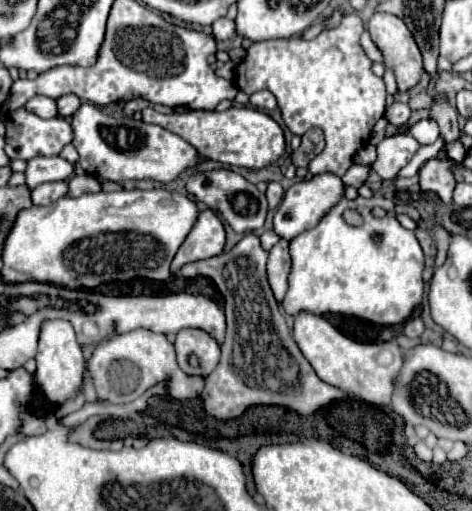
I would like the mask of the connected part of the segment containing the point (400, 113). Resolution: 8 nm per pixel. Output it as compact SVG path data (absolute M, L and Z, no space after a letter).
M394 102L394 104L388 108L388 112L386 112L390 124L400 126L400 128L404 128L404 130L408 130L410 114L412 114L410 106L408 106L408 104L402 104L402 102Z

